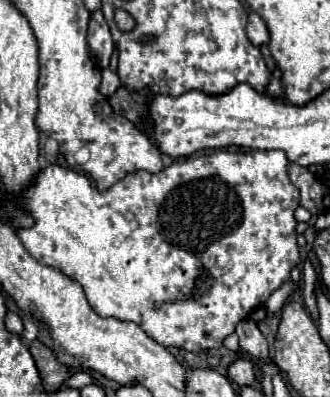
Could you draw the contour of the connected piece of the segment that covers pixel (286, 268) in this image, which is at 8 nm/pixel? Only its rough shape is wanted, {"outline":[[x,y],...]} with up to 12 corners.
{"outline":[[285,152],[99,192],[53,164],[19,238],[99,316],[221,348],[291,280]]}

